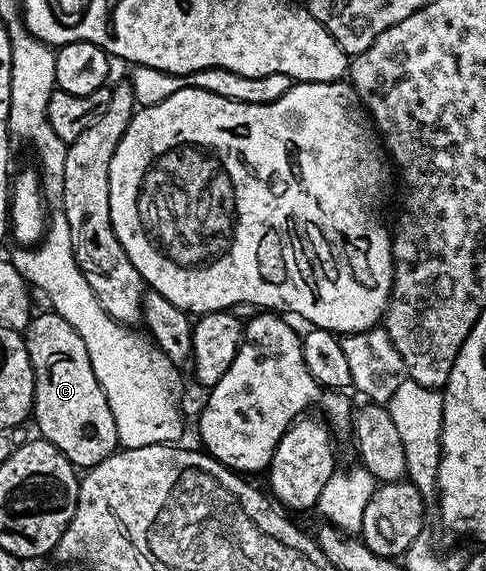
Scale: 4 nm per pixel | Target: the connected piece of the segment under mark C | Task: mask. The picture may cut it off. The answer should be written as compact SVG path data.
M45 311L33 316L22 336L36 376L32 413L40 428L39 436L58 447L72 465L84 471L93 469L102 459L117 452L118 442L110 403L106 403L98 375L90 367L90 355L86 343L82 343L82 335L62 315Z

